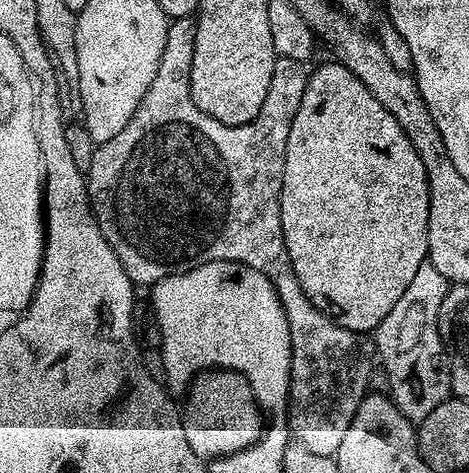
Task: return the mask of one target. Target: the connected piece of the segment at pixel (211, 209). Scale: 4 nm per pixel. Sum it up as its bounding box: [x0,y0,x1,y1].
[85,18,376,457]

